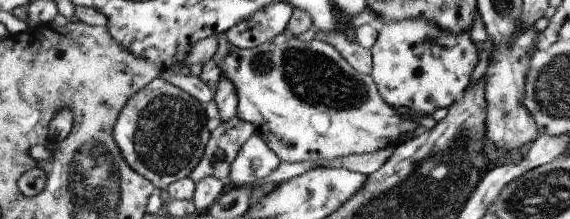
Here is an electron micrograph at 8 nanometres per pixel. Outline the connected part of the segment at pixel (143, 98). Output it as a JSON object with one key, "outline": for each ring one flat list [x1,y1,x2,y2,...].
{"outline":[[159,76,126,103,114,127,114,140,130,167,164,194,174,183,191,176,202,162,211,139,207,121,204,104]]}

